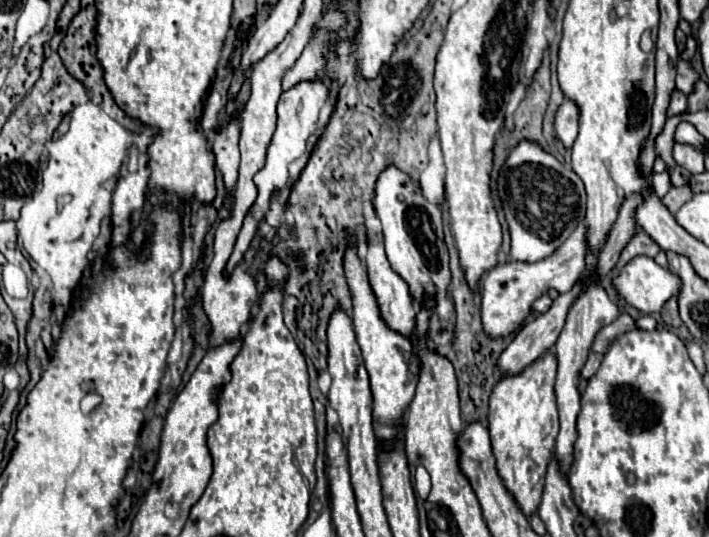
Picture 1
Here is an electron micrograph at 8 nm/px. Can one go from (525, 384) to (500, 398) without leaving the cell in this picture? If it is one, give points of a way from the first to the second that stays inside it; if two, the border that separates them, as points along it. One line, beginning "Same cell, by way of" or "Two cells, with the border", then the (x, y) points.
Same cell, by way of (514, 392)

